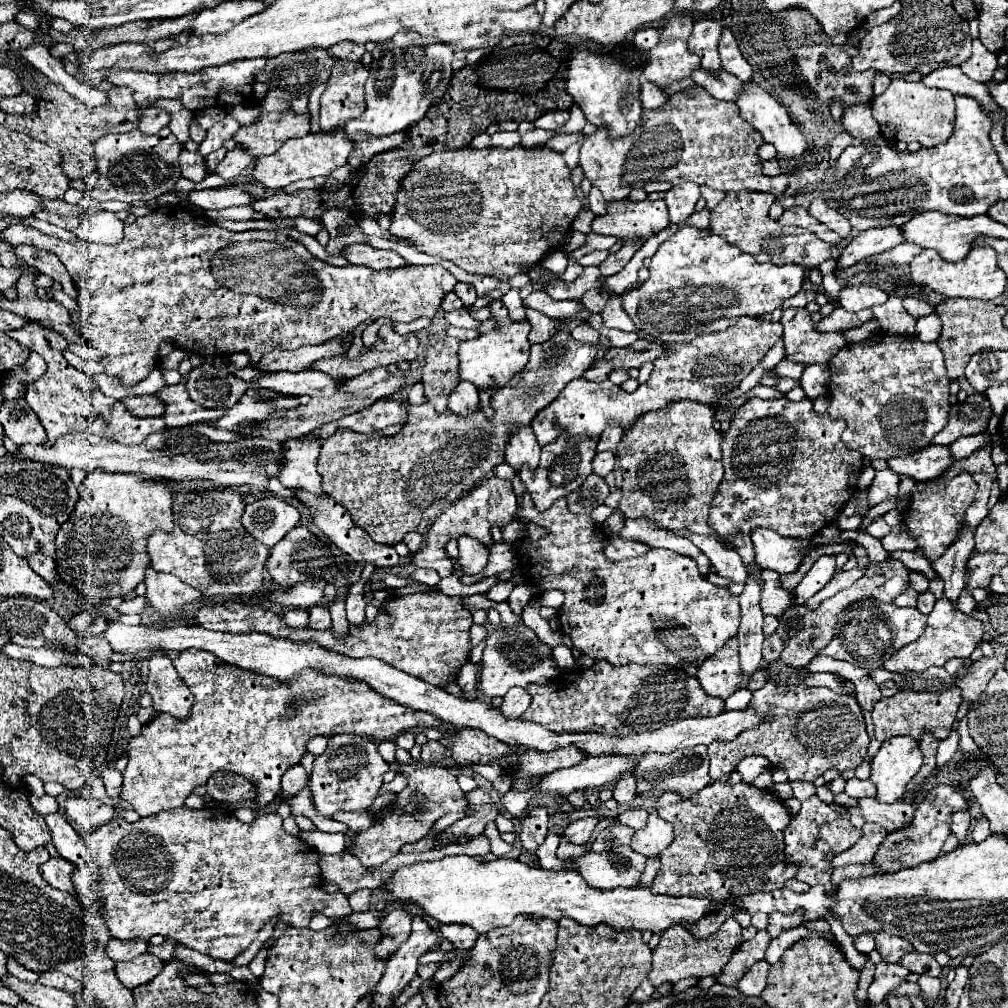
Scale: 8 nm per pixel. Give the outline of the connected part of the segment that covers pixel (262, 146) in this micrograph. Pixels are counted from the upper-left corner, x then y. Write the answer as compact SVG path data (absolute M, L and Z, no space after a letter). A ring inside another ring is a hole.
M316 46L298 50L296 54L280 54L276 58L270 58L262 70L254 72L256 82L268 84L266 98L260 102L260 116L256 118L254 124L240 128L232 138L236 142L242 142L246 146L246 150L254 158L258 158L258 156L276 152L290 138L306 136L310 132L310 114L308 112L296 114L294 110L290 110L288 102L294 98L300 98L300 96L308 96L312 92L312 88L324 84L330 78L332 66L334 66L332 54L328 50L320 50Z

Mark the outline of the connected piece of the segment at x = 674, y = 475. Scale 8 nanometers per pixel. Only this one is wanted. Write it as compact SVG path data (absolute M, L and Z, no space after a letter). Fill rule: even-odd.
M680 400L664 410L640 414L624 428L616 456L624 476L620 510L624 518L656 518L674 534L692 530L708 534L708 506L724 476L720 442L722 434L712 428L714 410L708 404Z

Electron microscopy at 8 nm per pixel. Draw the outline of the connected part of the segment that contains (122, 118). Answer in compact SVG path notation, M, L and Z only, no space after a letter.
M52 84L50 118L40 118L36 112L24 114L24 116L8 114L4 126L8 130L24 132L34 140L40 140L40 142L60 150L60 154L62 154L62 162L60 162L62 172L72 180L74 178L84 178L86 174L92 174L92 172L98 170L96 152L94 152L94 144L96 144L98 138L102 138L104 134L110 134L110 132L128 132L128 130L138 128L140 116L142 116L142 108L134 102L132 94L134 92L128 90L128 88L114 86L108 92L108 102L104 106L90 108L84 102L80 102L78 98L70 96L62 86Z

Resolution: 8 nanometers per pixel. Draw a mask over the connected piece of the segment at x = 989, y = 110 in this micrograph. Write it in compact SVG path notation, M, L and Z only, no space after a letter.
M938 68L938 70L922 76L922 82L930 88L950 90L952 94L970 94L972 98L976 98L980 102L982 110L988 116L1000 112L1006 120L1006 112L1000 110L1000 106L996 106L996 102L992 102L992 96L988 94L988 86L984 82L970 80L960 68Z

